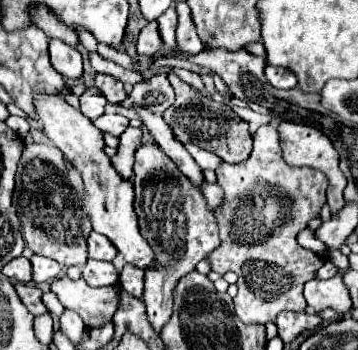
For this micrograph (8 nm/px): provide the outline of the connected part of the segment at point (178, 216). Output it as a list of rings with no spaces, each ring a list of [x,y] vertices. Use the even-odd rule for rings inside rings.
[[[141,144],[135,152],[133,166],[133,186],[135,186],[135,212],[139,216],[141,234],[155,248],[159,268],[145,272],[145,292],[143,302],[147,306],[147,320],[155,332],[171,318],[173,310],[173,288],[181,276],[195,270],[195,266],[207,258],[219,244],[219,226],[213,212],[207,208],[207,200],[195,188],[177,164],[165,156],[165,152],[155,144]]]

